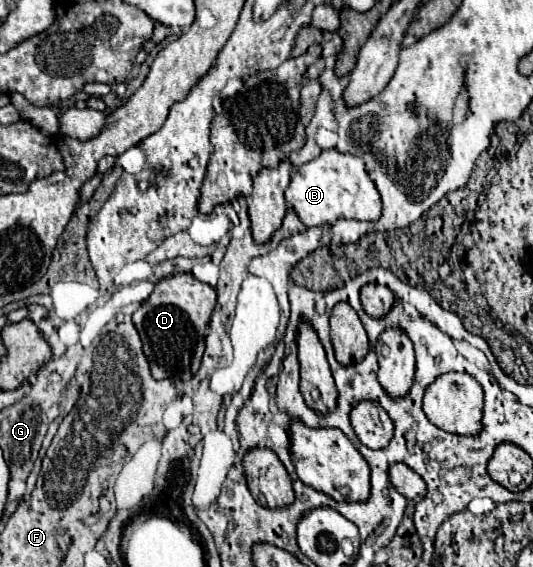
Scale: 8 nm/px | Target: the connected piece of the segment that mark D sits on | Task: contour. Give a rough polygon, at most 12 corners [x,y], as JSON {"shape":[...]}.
{"shape":[[156,283],[132,321],[154,379],[200,369],[216,291]]}

